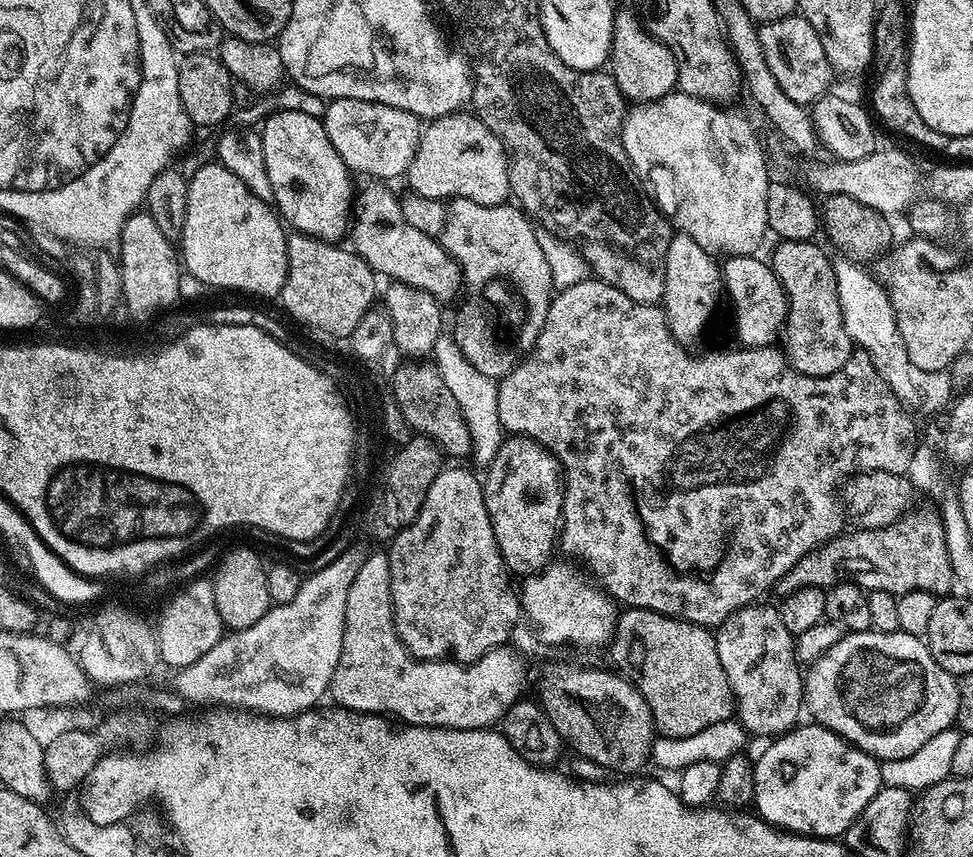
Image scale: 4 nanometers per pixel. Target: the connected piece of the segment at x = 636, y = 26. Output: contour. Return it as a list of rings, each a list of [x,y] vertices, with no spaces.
[[[628,8],[621,12],[619,9],[612,18],[610,72],[616,78],[620,93],[632,102],[657,100],[677,87],[674,54],[648,31],[645,21],[640,21]]]

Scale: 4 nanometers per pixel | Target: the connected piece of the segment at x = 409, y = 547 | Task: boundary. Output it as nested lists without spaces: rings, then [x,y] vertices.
[[[445,467],[438,478],[430,482],[430,490],[426,490],[424,504],[414,522],[396,533],[386,548],[390,562],[392,617],[400,641],[411,655],[418,660],[449,659],[466,665],[511,641],[508,639],[516,623],[522,620],[520,597],[508,581],[510,573],[494,538],[494,526],[484,505],[484,486],[479,475],[476,477],[468,468]]]

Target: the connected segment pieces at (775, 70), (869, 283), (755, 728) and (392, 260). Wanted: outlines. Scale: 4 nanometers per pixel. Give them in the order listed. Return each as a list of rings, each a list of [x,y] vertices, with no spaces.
[[[793,14],[778,22],[759,25],[762,54],[766,54],[766,66],[770,66],[770,74],[778,78],[778,86],[786,90],[786,98],[794,102],[811,106],[829,91],[834,73],[826,58],[826,50],[822,50],[822,40],[806,22],[806,18]]]
[[[843,258],[837,259],[833,268],[838,282],[839,305],[842,306],[843,324],[846,326],[847,336],[859,349],[870,354],[874,368],[882,375],[901,404],[911,411],[918,410],[926,414],[945,411],[954,394],[951,373],[946,370],[920,370],[908,360],[899,320],[896,319],[888,291],[881,281],[874,280],[865,267]]]
[[[753,602],[745,608],[731,612],[724,623],[715,629],[714,635],[718,646],[718,659],[722,662],[722,670],[726,670],[726,678],[730,678],[730,690],[736,696],[735,715],[741,727],[753,737],[756,735],[775,738],[789,731],[801,719],[799,716],[800,712],[802,716],[804,704],[804,676],[796,659],[793,634],[786,630],[779,607],[771,608],[764,603]]]
[[[376,187],[380,188],[372,188],[361,196],[359,193],[354,225],[350,230],[354,251],[372,267],[373,272],[381,277],[389,276],[389,281],[426,290],[426,294],[441,302],[454,299],[462,292],[460,263],[440,245],[437,237],[422,234],[422,230],[414,230],[414,226],[406,222],[398,196],[388,189],[391,187]]]

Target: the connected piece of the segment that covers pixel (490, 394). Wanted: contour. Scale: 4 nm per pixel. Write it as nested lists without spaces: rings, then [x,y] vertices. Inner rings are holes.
[[[442,334],[437,338],[430,356],[438,374],[442,374],[442,382],[446,382],[446,390],[454,394],[454,399],[458,402],[458,410],[462,410],[462,418],[466,418],[466,426],[470,430],[472,439],[471,459],[477,460],[481,466],[492,464],[506,439],[504,427],[498,418],[497,381],[493,377],[482,374],[465,358],[455,335]]]

